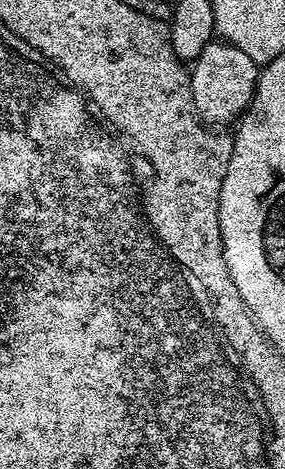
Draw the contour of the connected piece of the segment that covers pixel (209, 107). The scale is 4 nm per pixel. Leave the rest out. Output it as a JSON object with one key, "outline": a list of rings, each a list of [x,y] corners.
{"outline":[[[222,42],[207,44],[189,68],[191,97],[200,121],[208,126],[234,125],[255,97],[255,84],[259,81],[260,71],[260,65],[255,64],[245,50],[237,50],[237,46]]]}

